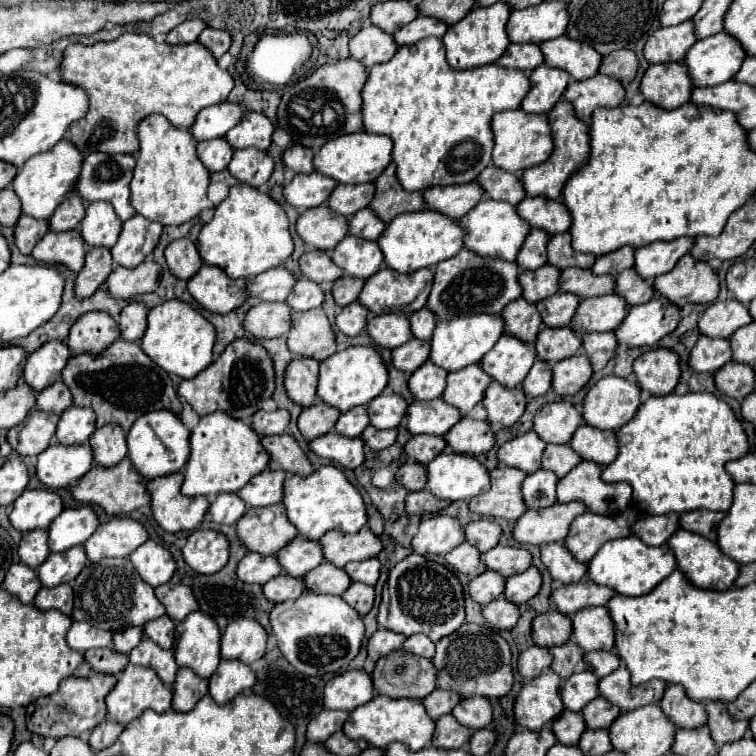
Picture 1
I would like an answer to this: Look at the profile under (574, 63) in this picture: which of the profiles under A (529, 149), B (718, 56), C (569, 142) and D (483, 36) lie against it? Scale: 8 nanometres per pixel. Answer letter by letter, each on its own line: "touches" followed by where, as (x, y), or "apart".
A: apart
B: apart
C: apart
D: apart

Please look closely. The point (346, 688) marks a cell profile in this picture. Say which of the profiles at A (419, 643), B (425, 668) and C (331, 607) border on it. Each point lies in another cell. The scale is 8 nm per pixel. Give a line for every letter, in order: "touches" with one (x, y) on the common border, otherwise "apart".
A: apart
B: touches (372, 683)
C: touches (336, 673)

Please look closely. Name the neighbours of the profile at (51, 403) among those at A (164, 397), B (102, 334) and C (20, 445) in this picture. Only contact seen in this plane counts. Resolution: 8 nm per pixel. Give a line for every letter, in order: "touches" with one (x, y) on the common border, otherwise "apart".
A: touches (68, 389)
B: apart
C: touches (47, 411)

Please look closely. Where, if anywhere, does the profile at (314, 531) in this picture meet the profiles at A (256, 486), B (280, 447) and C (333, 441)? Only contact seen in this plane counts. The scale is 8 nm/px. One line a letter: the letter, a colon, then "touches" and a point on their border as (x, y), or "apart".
A: touches (282, 488)
B: touches (300, 474)
C: touches (336, 466)

